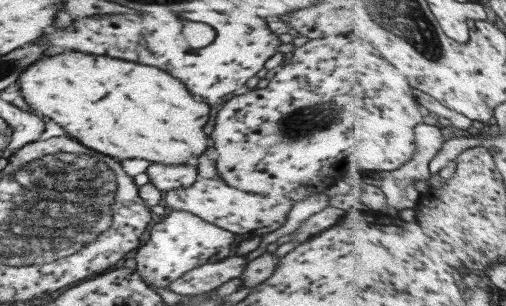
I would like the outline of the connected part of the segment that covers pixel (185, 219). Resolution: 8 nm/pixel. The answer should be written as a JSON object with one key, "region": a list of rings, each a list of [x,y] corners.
{"region":[[[171,210],[165,218],[160,219],[158,227],[150,227],[148,240],[144,241],[144,245],[136,248],[133,255],[136,273],[146,285],[152,284],[167,289],[169,283],[173,282],[179,275],[186,273],[189,269],[216,261],[220,255],[226,253],[231,243],[231,236],[232,234],[229,231],[207,224],[192,213],[184,210]]]}

